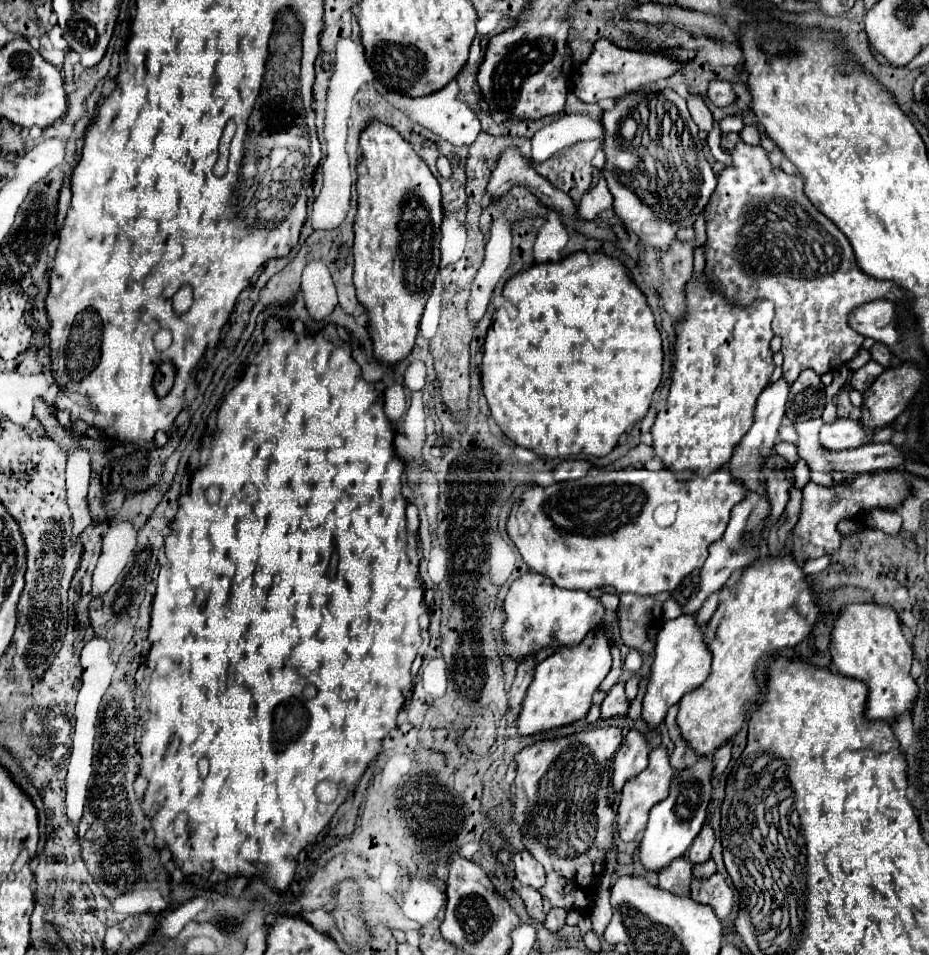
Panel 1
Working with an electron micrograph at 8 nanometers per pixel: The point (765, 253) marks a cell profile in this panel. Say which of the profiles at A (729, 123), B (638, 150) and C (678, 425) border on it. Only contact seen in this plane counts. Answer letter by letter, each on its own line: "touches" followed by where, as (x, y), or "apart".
A: touches (730, 131)
B: touches (710, 194)
C: touches (742, 306)

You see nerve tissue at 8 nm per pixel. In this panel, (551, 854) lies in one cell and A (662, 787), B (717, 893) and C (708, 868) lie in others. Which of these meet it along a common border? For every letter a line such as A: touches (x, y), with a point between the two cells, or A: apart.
A: touches (615, 821)
B: apart
C: apart

